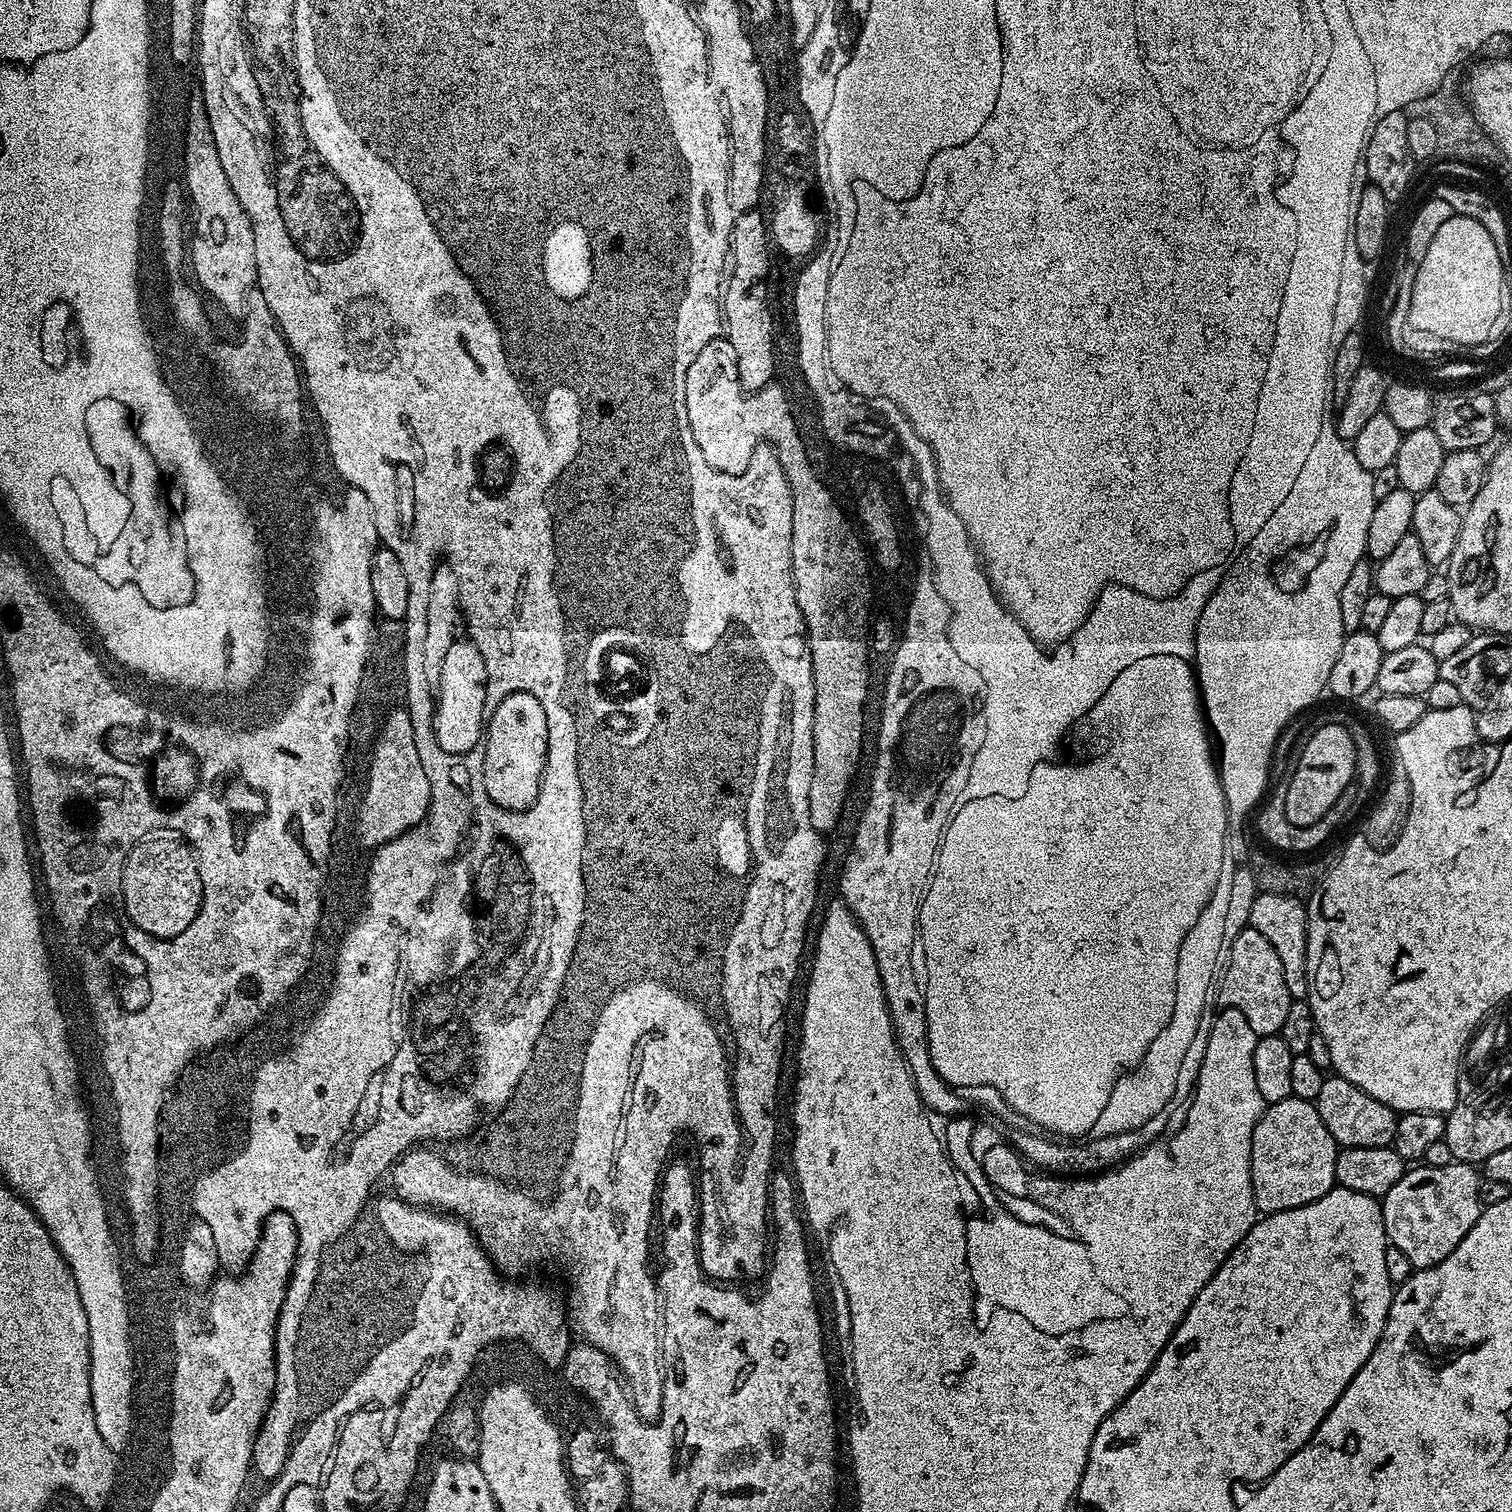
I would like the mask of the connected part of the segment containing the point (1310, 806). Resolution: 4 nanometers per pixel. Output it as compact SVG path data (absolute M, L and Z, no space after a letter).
M1344 724L1322 726L1310 736L1296 760L1296 769L1288 780L1288 789L1282 793L1284 820L1294 828L1305 828L1318 822L1318 818L1322 818L1326 810L1338 802L1341 794L1349 791L1356 774L1355 738Z

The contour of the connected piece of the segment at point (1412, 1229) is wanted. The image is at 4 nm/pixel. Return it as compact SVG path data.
M1453 1162L1446 1166L1412 1166L1405 1171L1404 1177L1382 1197L1384 1210L1384 1229L1388 1235L1391 1247L1396 1248L1409 1260L1413 1269L1433 1268L1442 1262L1466 1238L1466 1234L1478 1222L1482 1211L1480 1204L1480 1180L1476 1177L1477 1169L1473 1165L1463 1162Z

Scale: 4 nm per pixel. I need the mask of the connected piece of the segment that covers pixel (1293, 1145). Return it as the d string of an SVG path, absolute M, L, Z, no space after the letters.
M1291 1095L1282 1102L1267 1105L1252 1135L1252 1189L1257 1213L1294 1210L1325 1196L1336 1184L1337 1151L1336 1139L1330 1134L1330 1130L1326 1130L1326 1122L1322 1122L1313 1101L1299 1100Z

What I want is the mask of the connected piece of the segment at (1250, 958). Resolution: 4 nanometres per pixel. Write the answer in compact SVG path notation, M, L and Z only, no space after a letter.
M1244 926L1240 933L1235 933L1232 941L1232 953L1228 955L1223 972L1228 976L1228 988L1236 992L1236 1000L1244 1004L1246 1022L1254 1030L1257 1038L1277 1035L1286 1022L1286 1010L1292 1005L1292 995L1286 990L1286 978L1282 978L1282 962L1274 946L1250 926Z

